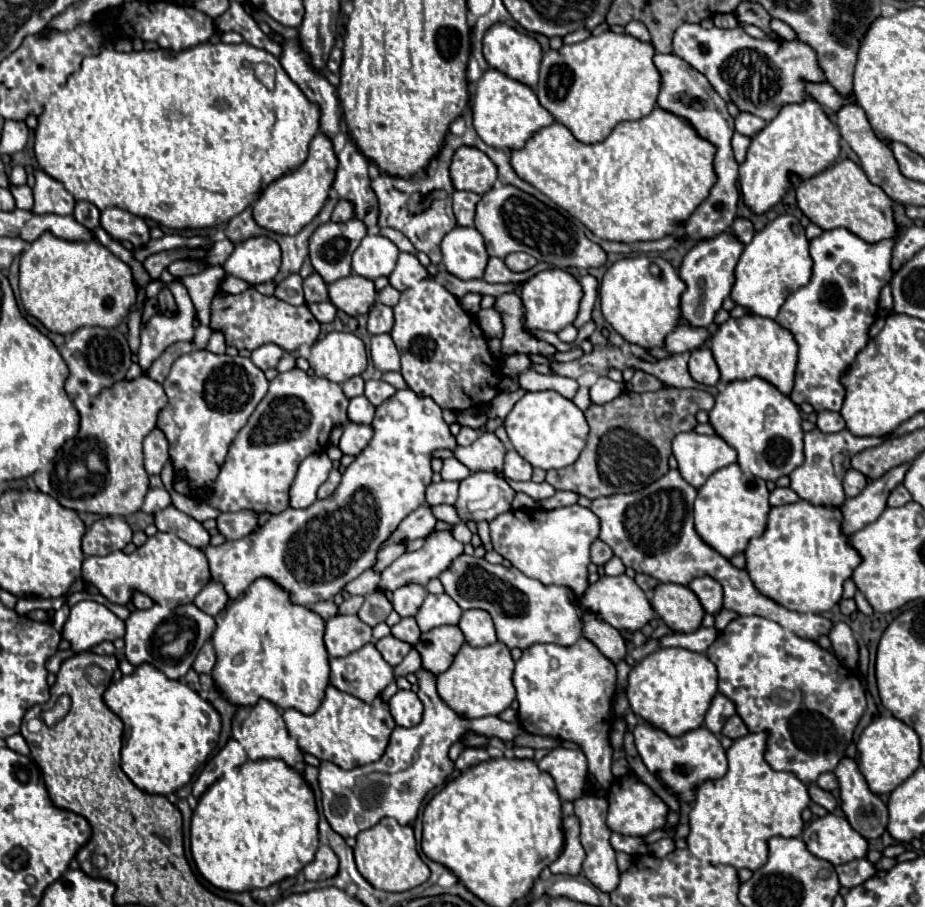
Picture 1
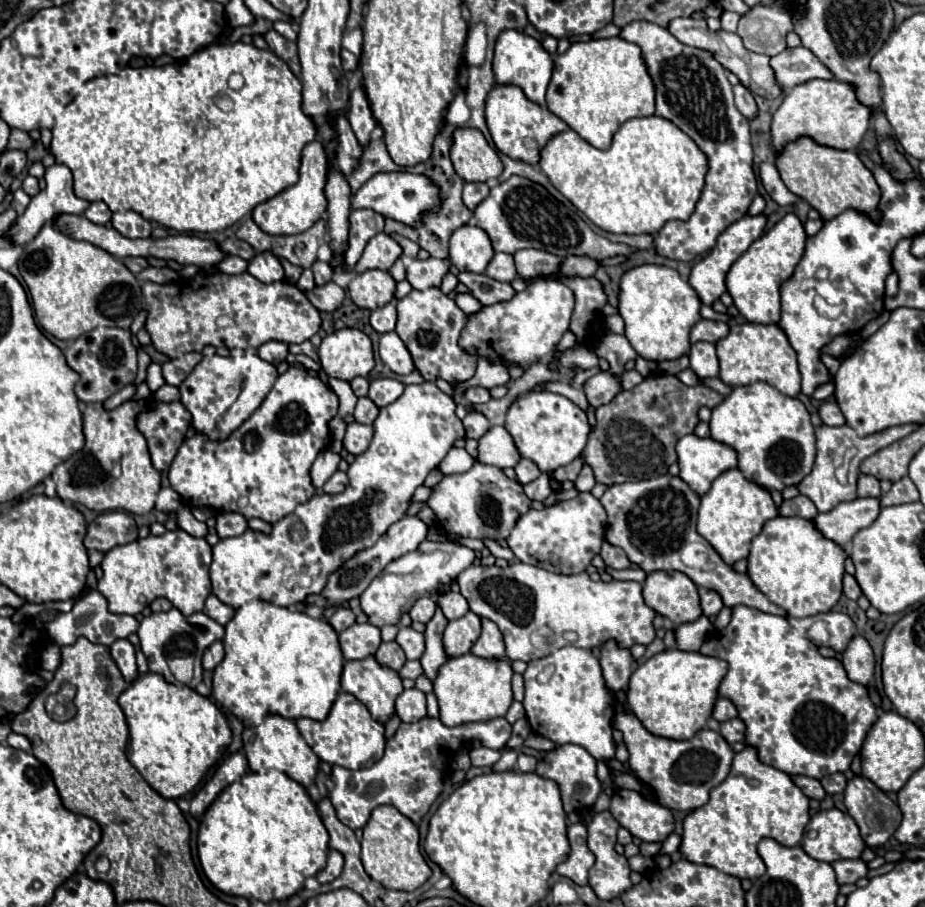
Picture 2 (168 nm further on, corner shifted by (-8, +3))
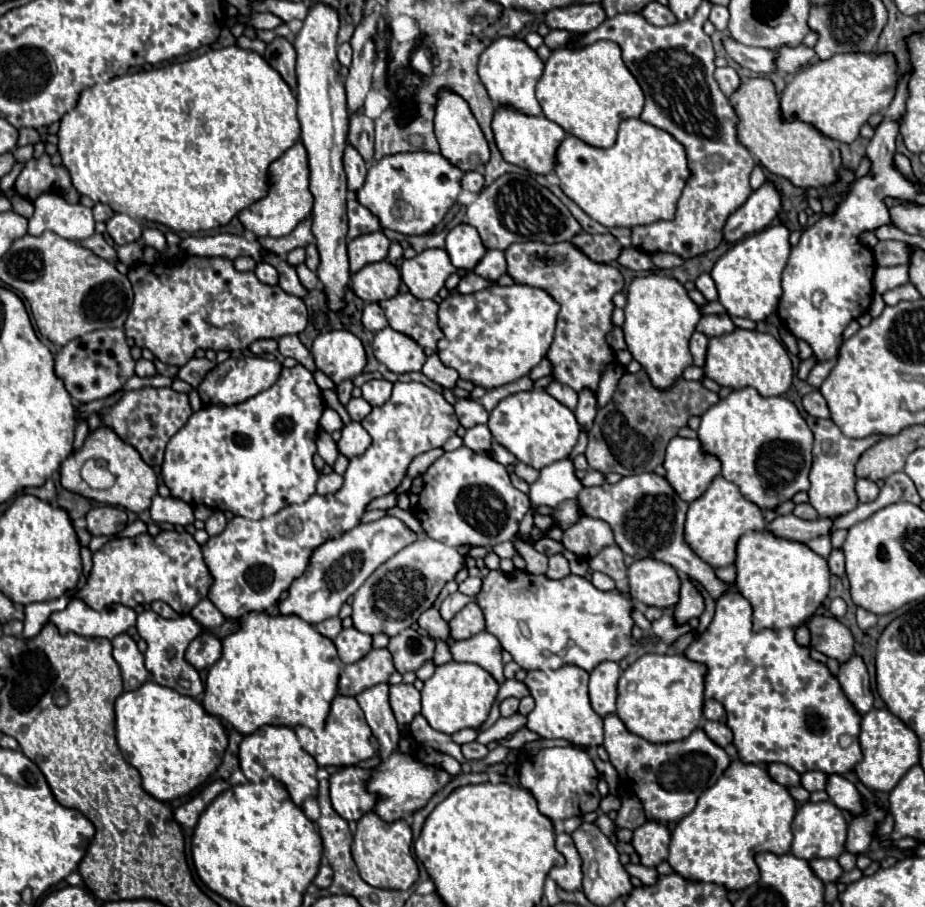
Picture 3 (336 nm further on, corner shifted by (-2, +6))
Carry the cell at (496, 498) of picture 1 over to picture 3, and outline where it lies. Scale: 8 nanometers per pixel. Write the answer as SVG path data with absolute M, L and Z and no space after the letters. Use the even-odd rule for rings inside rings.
M461 446L455 452L445 452L427 472L417 476L409 490L409 500L411 500L411 512L417 520L421 520L421 526L425 528L427 536L447 546L473 544L491 548L499 542L513 540L513 536L519 530L519 522L531 510L529 496L525 496L511 484L505 466L495 462L489 454L475 454L465 446Z

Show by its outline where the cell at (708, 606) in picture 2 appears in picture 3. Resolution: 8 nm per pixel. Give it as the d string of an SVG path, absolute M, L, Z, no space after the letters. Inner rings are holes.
M683 578L683 582L681 582L681 600L673 610L675 620L681 622L681 624L689 622L693 618L699 618L703 614L703 610L705 610L703 594L699 592L699 588L689 578Z

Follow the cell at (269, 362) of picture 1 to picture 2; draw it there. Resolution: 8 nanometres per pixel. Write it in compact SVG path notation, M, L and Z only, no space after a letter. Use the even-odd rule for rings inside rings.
M267 341L263 343L259 349L257 349L259 357L265 359L267 363L273 363L273 365L279 365L281 361L287 359L287 343L281 343L281 341Z

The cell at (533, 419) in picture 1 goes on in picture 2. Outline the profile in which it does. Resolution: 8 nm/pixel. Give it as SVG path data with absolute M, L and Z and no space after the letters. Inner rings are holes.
M531 391L519 399L515 399L505 415L505 429L509 431L509 435L515 441L515 447L519 449L521 457L531 459L533 463L537 463L537 467L545 473L553 473L557 467L563 467L567 463L571 463L573 459L577 459L581 455L581 451L587 445L587 437L589 437L589 423L587 423L587 415L585 411L581 411L573 401L569 401L563 395L551 393L551 391Z

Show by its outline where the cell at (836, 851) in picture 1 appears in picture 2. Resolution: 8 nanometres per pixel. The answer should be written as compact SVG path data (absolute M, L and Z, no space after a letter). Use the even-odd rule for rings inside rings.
M833 807L811 817L803 831L801 847L809 857L833 863L837 859L857 859L865 843L851 815Z

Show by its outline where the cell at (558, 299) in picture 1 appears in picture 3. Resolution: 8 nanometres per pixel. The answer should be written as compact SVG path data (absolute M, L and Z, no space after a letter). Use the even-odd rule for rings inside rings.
M491 286L473 294L451 294L439 304L439 324L443 338L439 340L439 358L445 366L459 372L461 378L471 380L483 388L503 386L531 372L547 354L559 306L555 298L533 286Z

